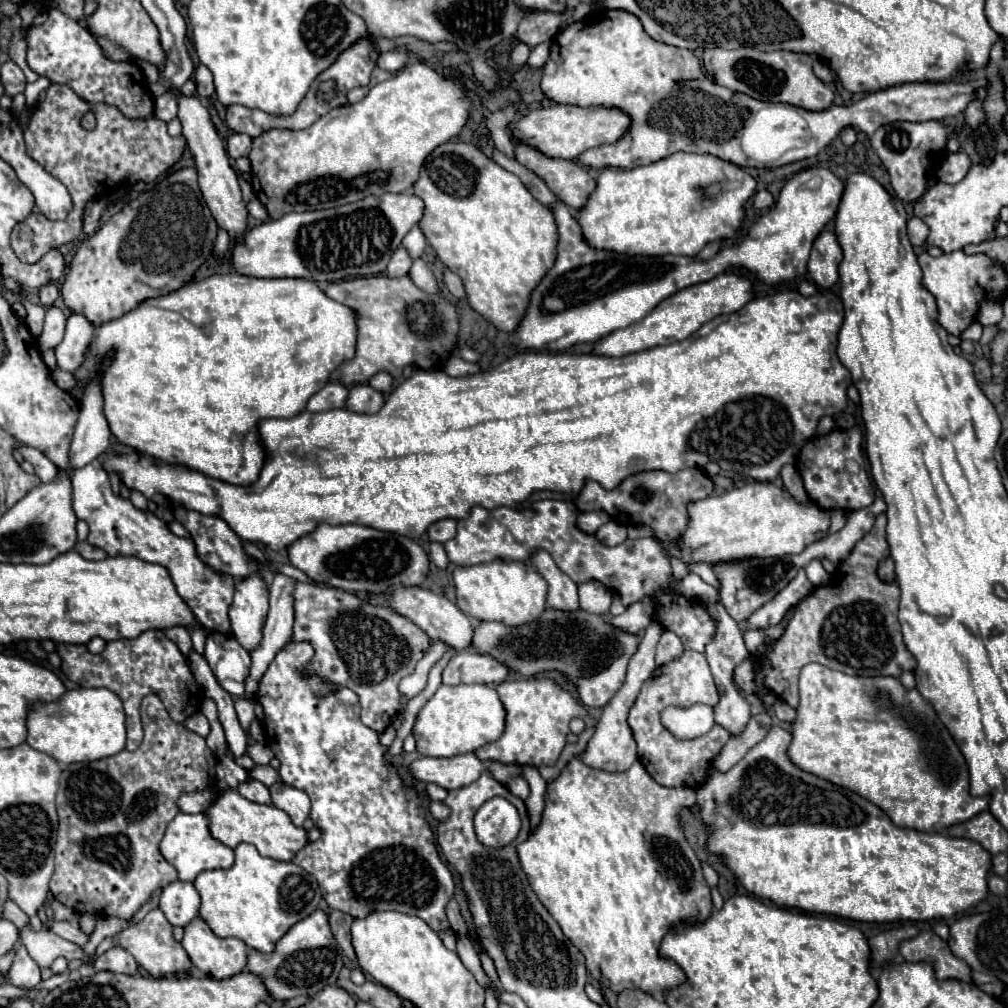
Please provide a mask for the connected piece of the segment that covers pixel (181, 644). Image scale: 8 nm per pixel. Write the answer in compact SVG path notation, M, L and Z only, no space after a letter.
M177 626L177 628L173 628L173 630L165 630L165 634L167 634L167 638L171 638L171 640L177 644L177 648L181 650L183 656L189 656L189 654L191 654L193 644L191 644L191 634L189 634L189 630Z

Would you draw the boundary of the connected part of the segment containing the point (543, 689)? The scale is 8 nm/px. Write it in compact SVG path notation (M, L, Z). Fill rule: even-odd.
M549 678L505 680L497 686L497 692L507 710L505 732L497 742L489 742L489 746L477 750L475 754L479 758L497 758L499 762L517 762L521 766L533 762L557 762L567 744L567 734L571 732L569 722L587 716L587 708L579 704L569 690L563 690Z

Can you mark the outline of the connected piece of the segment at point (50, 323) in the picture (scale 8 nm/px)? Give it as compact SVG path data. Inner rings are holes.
M57 306L47 308L45 312L45 326L43 332L39 334L39 348L41 350L51 350L57 348L63 340L63 330L65 330L65 316Z

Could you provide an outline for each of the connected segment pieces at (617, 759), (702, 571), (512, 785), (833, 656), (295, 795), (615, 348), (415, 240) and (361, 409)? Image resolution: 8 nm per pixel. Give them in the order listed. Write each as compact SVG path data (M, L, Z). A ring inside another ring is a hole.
M651 622L647 626L647 630L643 632L641 636L641 642L639 642L639 648L637 652L633 654L633 658L629 660L629 666L627 666L627 676L625 676L625 682L621 686L621 690L609 700L609 704L603 708L603 714L601 714L601 720L595 728L595 734L591 736L591 740L587 742L585 750L581 754L577 754L577 758L589 766L589 768L595 768L595 770L605 770L605 772L625 772L629 770L635 762L637 762L637 744L635 744L635 738L633 738L633 732L627 724L627 714L641 690L641 684L651 676L651 672L657 668L655 664L655 646L657 646L657 640L661 636L661 626L657 626L657 622Z
M693 564L693 566L689 566L689 570L691 572L695 572L695 574L699 574L707 584L711 584L715 590L721 590L721 582L719 582L719 578L715 576L715 572L713 572L713 568L709 566L709 564Z
M521 776L513 778L513 782L509 782L507 788L509 788L509 792L511 792L513 796L519 796L521 800L527 800L527 798L529 798L529 784L527 784L525 778L521 778Z
M879 514L875 526L861 542L851 550L851 556L841 564L845 572L837 574L835 582L819 586L805 600L797 604L793 618L787 624L777 646L759 660L759 668L765 674L765 686L789 706L797 708L799 670L809 662L819 662L827 668L845 672L849 676L893 676L915 670L915 658L903 644L901 626L897 622L899 586L877 582L877 564L889 556L885 540L887 516ZM877 634L877 648L875 648Z
M275 782L271 788L271 798L273 798L273 804L287 812L293 820L295 826L303 826L305 818L309 816L309 796L303 792L303 790L297 790L293 786L287 786L283 782Z
M723 272L715 276L709 282L701 282L695 286L689 286L685 290L679 290L677 294L665 298L651 314L647 314L643 320L609 334L605 340L601 340L595 348L597 354L609 354L609 356L621 356L631 354L637 350L647 350L661 344L671 344L675 340L685 340L691 334L695 334L705 322L721 316L721 314L733 314L739 312L749 300L753 298L753 282L745 276L737 276L731 272Z
M413 226L413 228L409 230L409 234L403 238L403 246L407 248L407 252L409 252L409 256L411 256L413 260L423 254L425 244L427 244L427 238L425 238L425 234L421 232L419 226Z
M369 384L353 386L349 390L347 410L353 410L357 414L377 414L377 410L381 410L383 404L385 404L385 396L373 390Z

